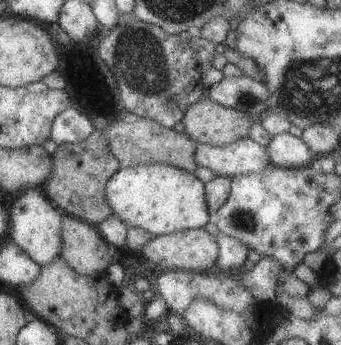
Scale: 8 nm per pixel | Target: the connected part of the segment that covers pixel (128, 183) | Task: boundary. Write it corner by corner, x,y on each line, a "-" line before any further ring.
137,165
131,168
120,169
106,181
106,192
102,196
125,224
131,227
139,227
156,237
169,233
200,229
210,221
210,212
206,201
204,182
201,182
195,173
188,173
183,169
171,165

